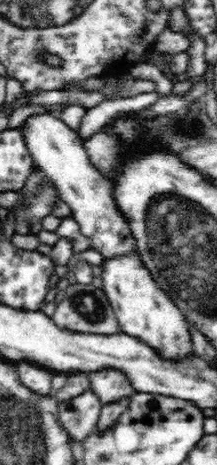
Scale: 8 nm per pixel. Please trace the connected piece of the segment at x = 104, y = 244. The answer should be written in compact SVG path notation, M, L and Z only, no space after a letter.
M49 111L29 115L20 131L33 164L53 183L60 199L70 206L72 217L79 223L82 235L91 239L91 247L105 258L136 252L135 238L113 201L111 183L90 163L84 139Z

